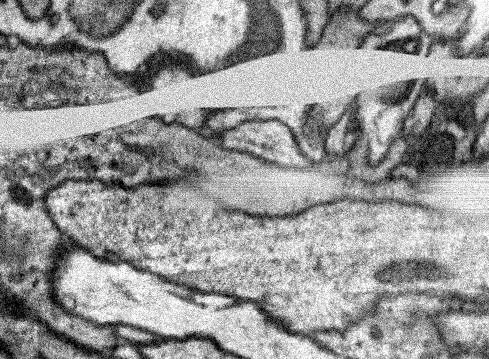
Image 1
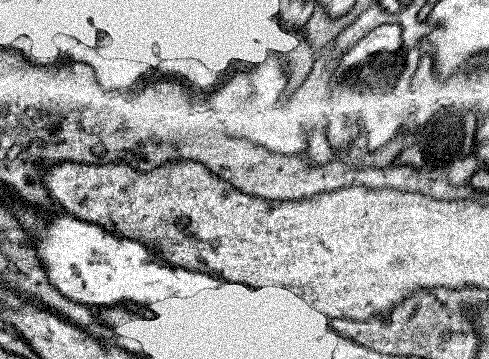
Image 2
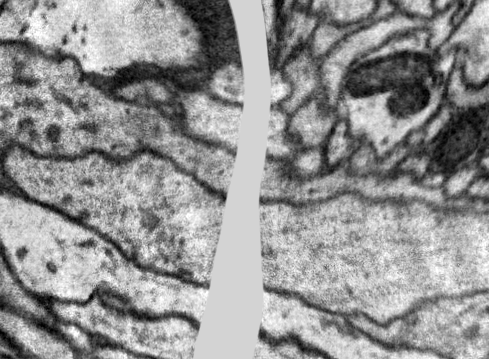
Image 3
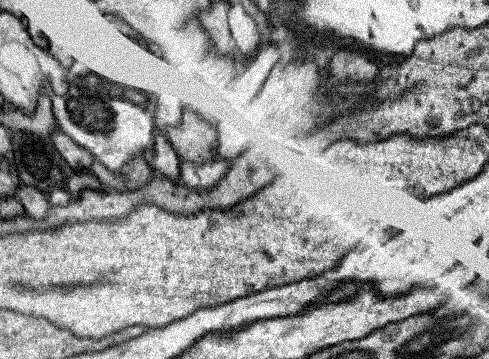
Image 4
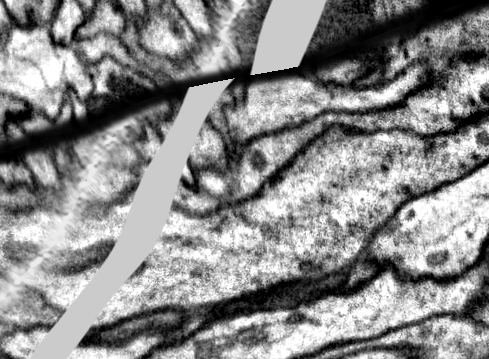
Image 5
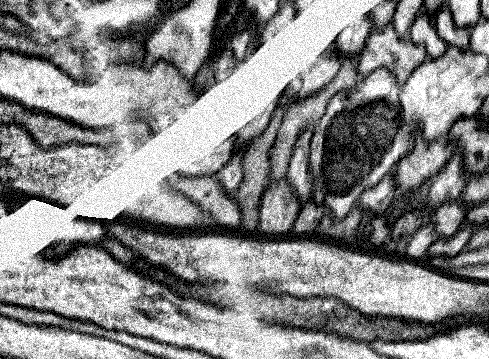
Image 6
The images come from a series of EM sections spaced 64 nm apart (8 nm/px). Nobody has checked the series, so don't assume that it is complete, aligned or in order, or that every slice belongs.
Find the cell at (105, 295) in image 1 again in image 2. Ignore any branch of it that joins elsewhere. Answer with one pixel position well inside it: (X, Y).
(86, 264)

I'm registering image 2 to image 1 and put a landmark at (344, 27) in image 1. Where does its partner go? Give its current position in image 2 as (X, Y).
(336, 50)

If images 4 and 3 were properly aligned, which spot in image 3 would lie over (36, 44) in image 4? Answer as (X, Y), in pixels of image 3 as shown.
(460, 27)

